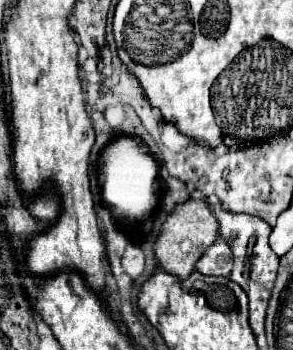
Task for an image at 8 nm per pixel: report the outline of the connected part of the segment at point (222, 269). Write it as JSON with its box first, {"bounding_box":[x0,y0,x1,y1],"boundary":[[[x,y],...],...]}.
{"bounding_box":[198,237,232,277],"boundary":[[[220,237],[208,251],[204,251],[204,255],[198,261],[198,271],[202,275],[220,275],[220,277],[230,277],[232,271],[232,251],[228,247],[228,243],[224,243],[224,239]]]}

